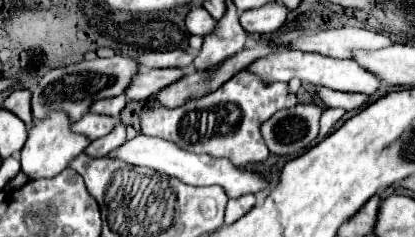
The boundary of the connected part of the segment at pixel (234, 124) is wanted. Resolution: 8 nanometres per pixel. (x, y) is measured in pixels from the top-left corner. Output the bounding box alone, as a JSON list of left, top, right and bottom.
[139,69,297,167]

